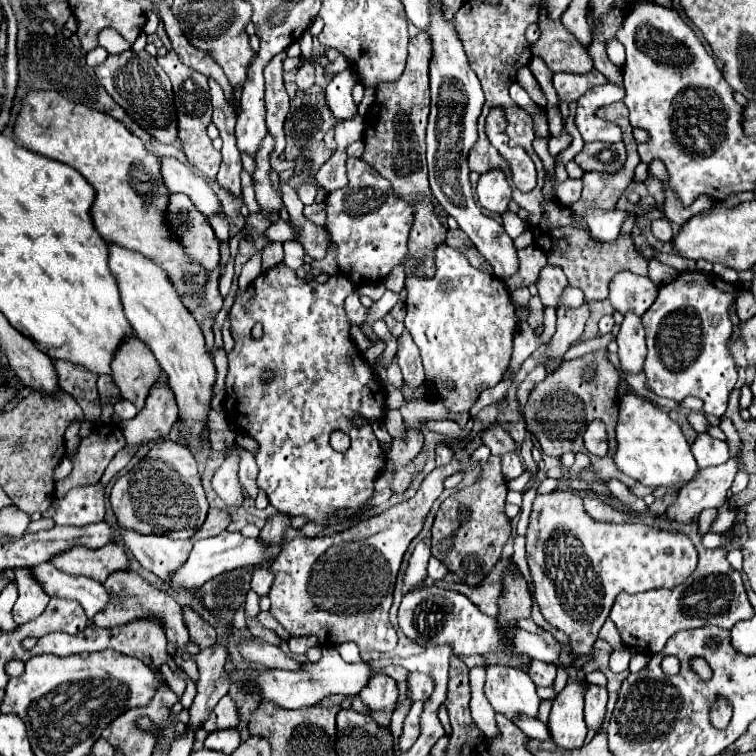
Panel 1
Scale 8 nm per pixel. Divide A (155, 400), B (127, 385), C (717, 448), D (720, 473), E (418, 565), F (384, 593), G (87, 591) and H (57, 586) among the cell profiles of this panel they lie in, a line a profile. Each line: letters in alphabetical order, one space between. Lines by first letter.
A
B
C
D
E
F
G H

